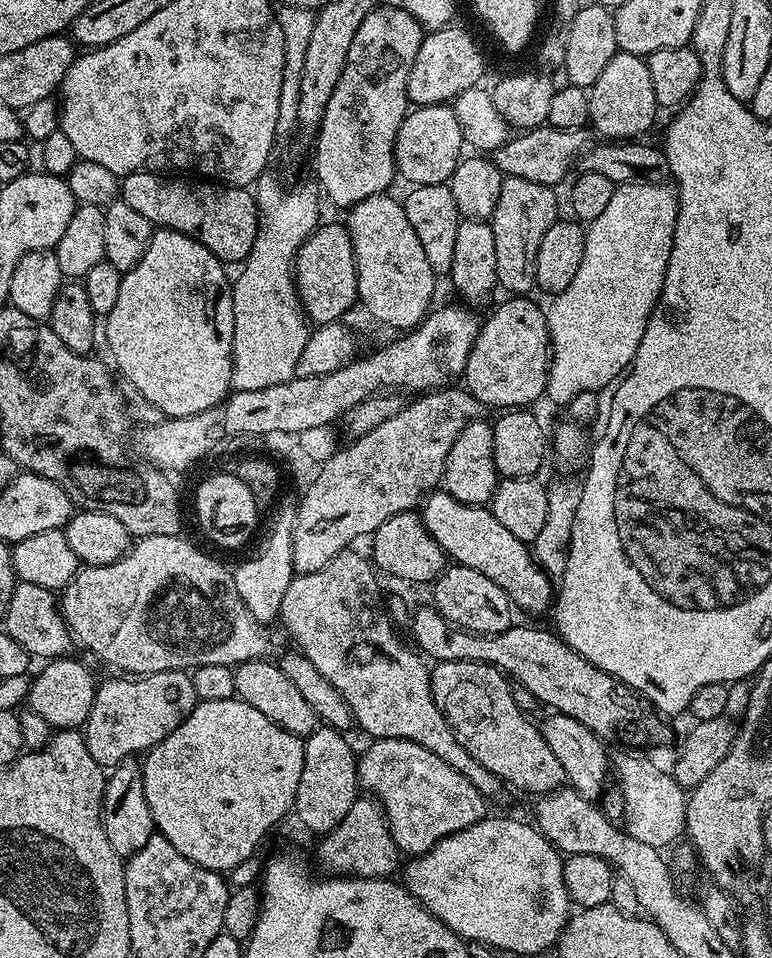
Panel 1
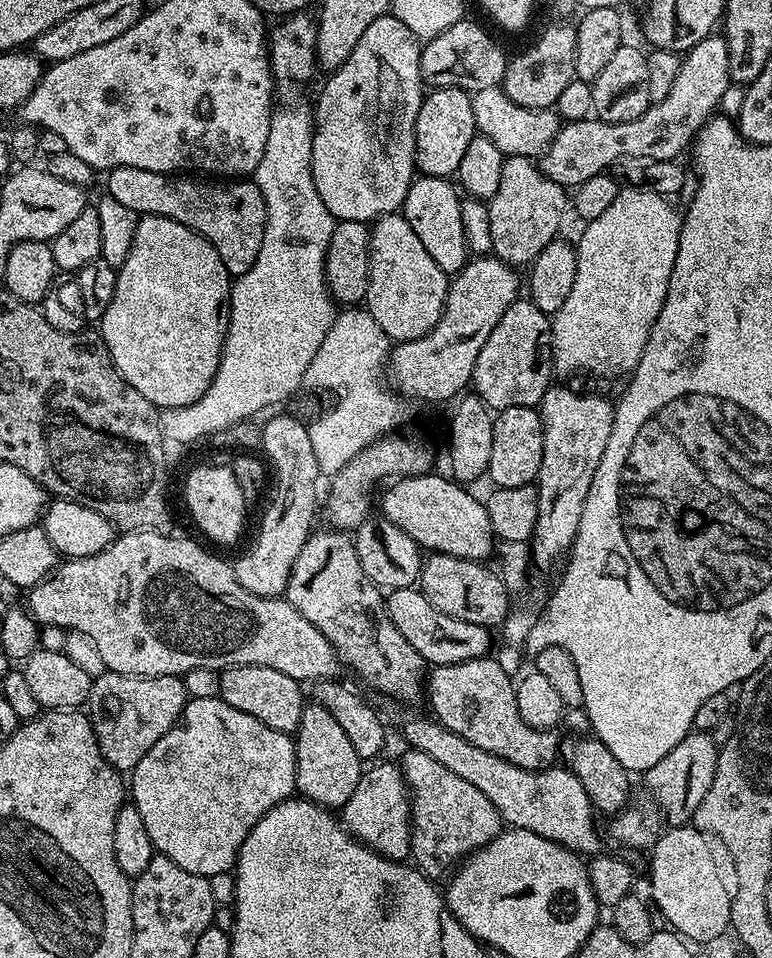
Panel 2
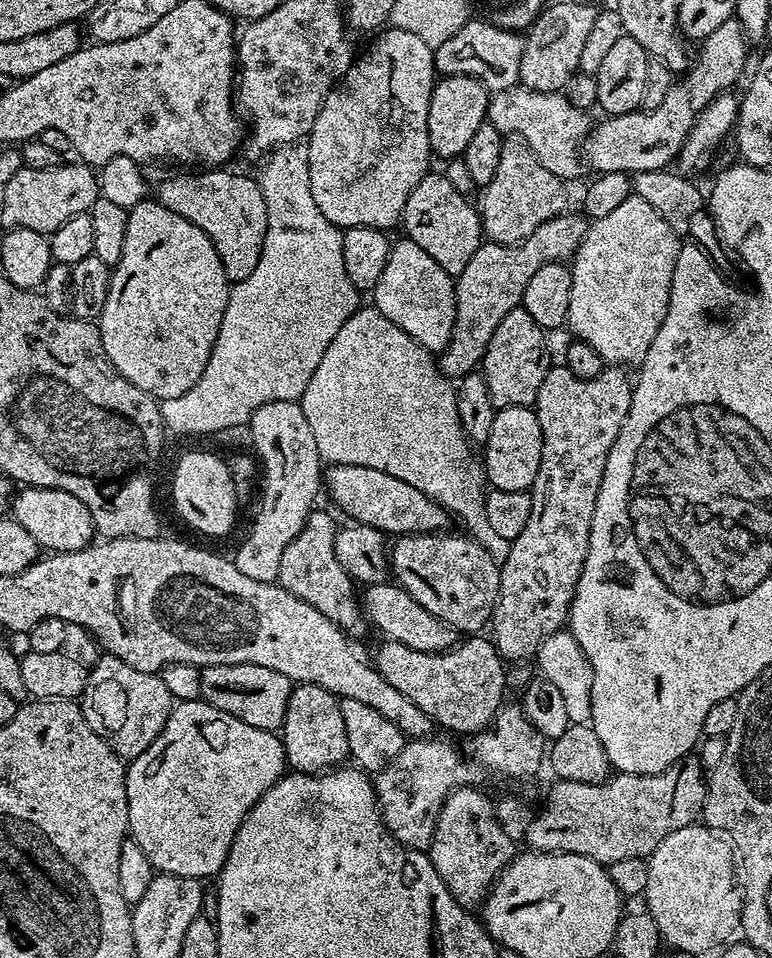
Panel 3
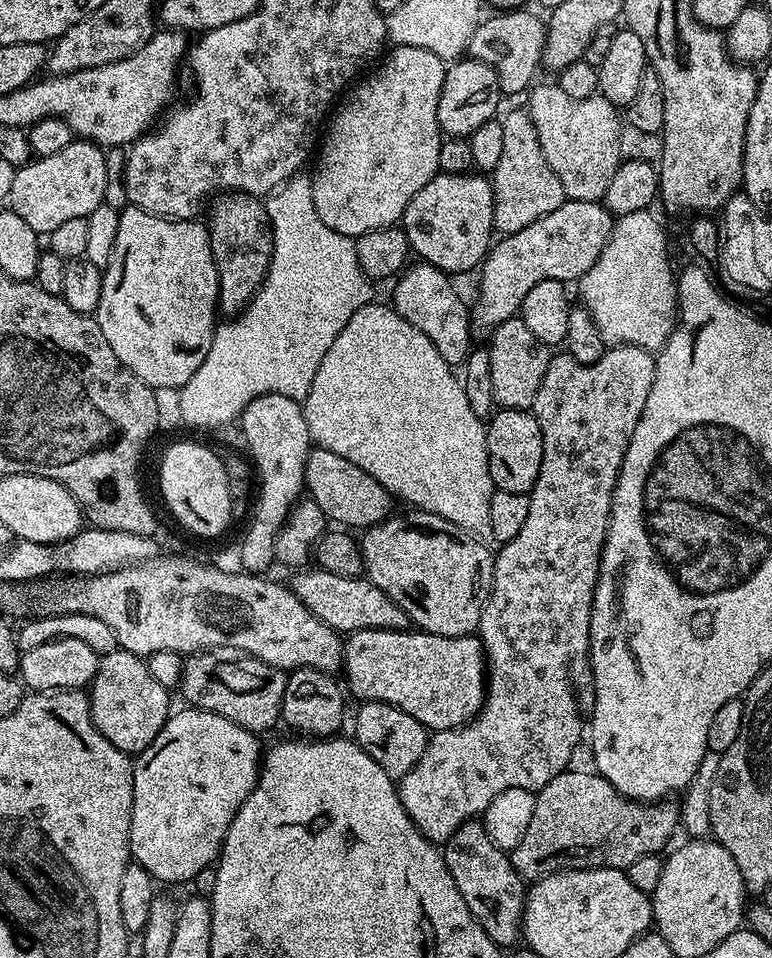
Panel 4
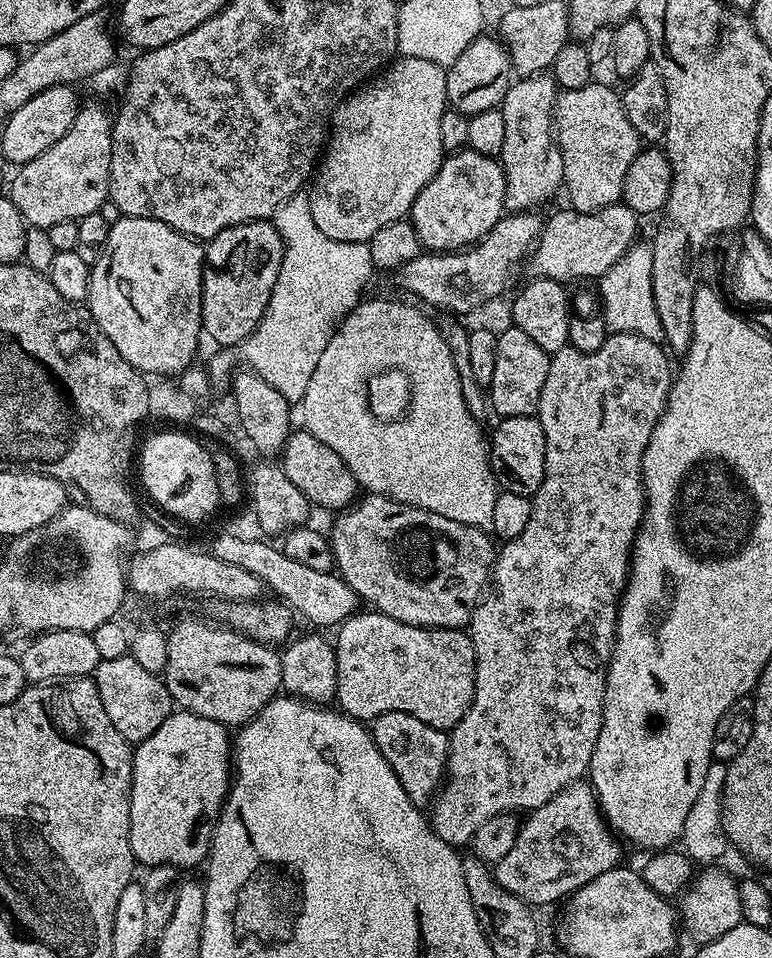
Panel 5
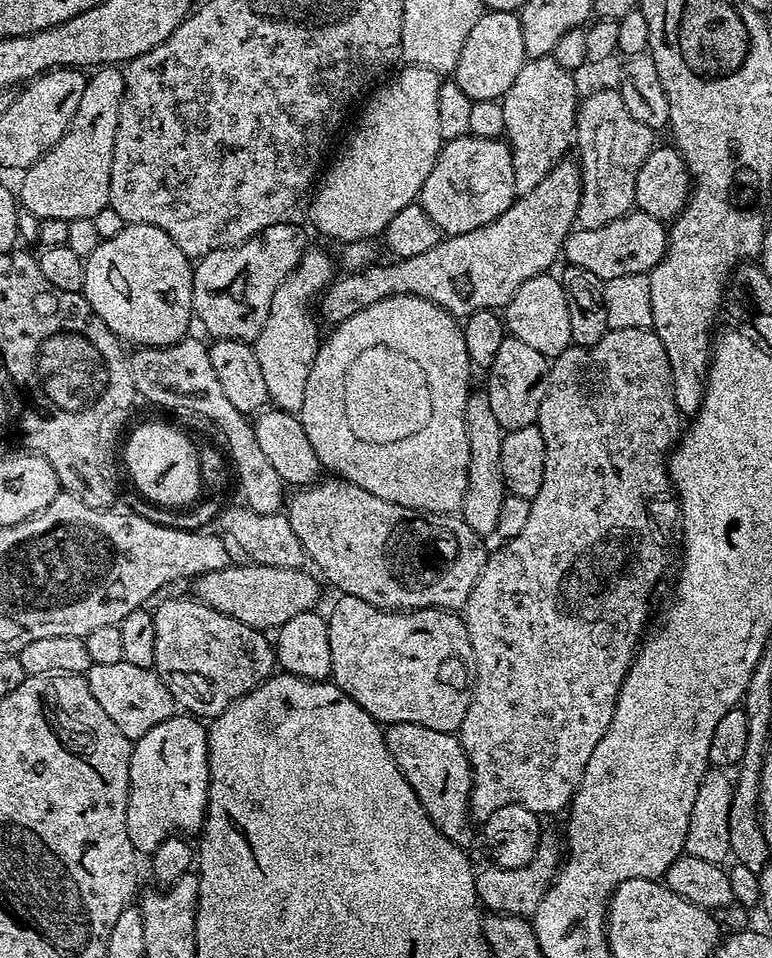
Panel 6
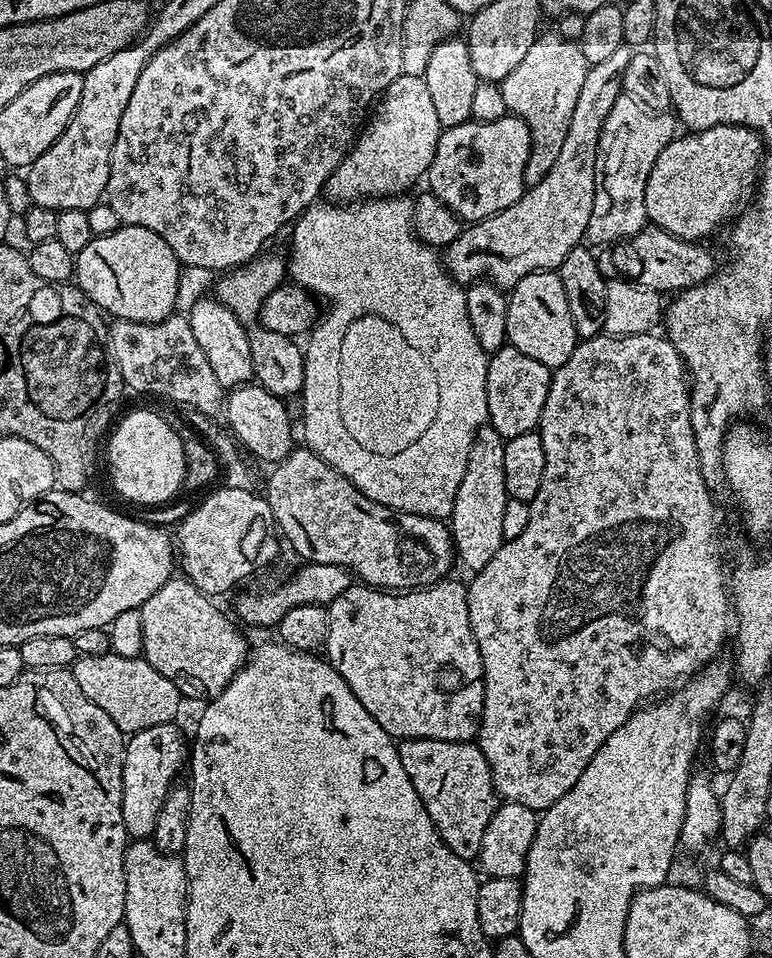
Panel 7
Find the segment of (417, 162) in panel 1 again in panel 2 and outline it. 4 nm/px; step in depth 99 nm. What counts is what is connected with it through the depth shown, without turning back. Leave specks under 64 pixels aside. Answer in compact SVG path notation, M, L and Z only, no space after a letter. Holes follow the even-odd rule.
M437 88L429 91L418 110L414 146L416 166L425 176L451 177L466 155L466 146L477 135L472 97L462 88Z

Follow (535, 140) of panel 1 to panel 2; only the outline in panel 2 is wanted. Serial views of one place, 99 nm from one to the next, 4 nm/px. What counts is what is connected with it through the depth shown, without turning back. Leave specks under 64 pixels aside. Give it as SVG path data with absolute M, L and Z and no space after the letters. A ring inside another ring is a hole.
M723 35L708 36L683 53L678 78L674 78L674 86L670 86L670 94L666 94L662 102L649 104L646 114L634 118L634 122L606 122L595 118L567 121L554 138L554 142L550 142L544 155L539 157L540 171L546 174L546 178L558 182L565 190L572 190L577 184L586 182L586 178L607 173L612 164L618 162L618 158L680 158L695 141L700 127L712 119L719 109L716 107L719 106L720 99L727 94L728 88L730 89L729 66L728 43L724 41Z

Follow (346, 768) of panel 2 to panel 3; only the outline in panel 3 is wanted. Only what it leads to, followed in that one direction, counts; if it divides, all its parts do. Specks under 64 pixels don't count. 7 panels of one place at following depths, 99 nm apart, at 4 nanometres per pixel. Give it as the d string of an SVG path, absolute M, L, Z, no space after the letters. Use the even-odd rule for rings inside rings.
M296 684L286 706L282 739L284 758L292 772L319 774L341 767L349 759L349 754L346 722L342 718L338 697L317 684Z

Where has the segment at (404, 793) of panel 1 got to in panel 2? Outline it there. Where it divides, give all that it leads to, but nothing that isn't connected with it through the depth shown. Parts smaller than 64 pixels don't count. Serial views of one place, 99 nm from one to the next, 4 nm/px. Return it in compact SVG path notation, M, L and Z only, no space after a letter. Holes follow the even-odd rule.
M415 750L405 751L405 756L398 760L400 772L408 784L412 798L412 850L411 859L429 880L439 881L439 876L447 877L465 858L472 855L477 848L489 844L502 830L502 821L494 802L476 789L471 782L458 778L458 774L446 770L442 762L434 762L430 754L422 754Z

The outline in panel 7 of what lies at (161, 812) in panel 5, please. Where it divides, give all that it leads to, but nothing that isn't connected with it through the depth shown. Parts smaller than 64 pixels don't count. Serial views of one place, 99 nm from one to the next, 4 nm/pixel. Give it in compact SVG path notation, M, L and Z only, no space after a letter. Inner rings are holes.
M175 723L150 726L150 730L131 733L124 746L124 765L122 766L122 822L129 837L148 838L154 830L158 810L166 794L177 783L176 775L180 767L185 767L190 756L186 736L176 729Z

